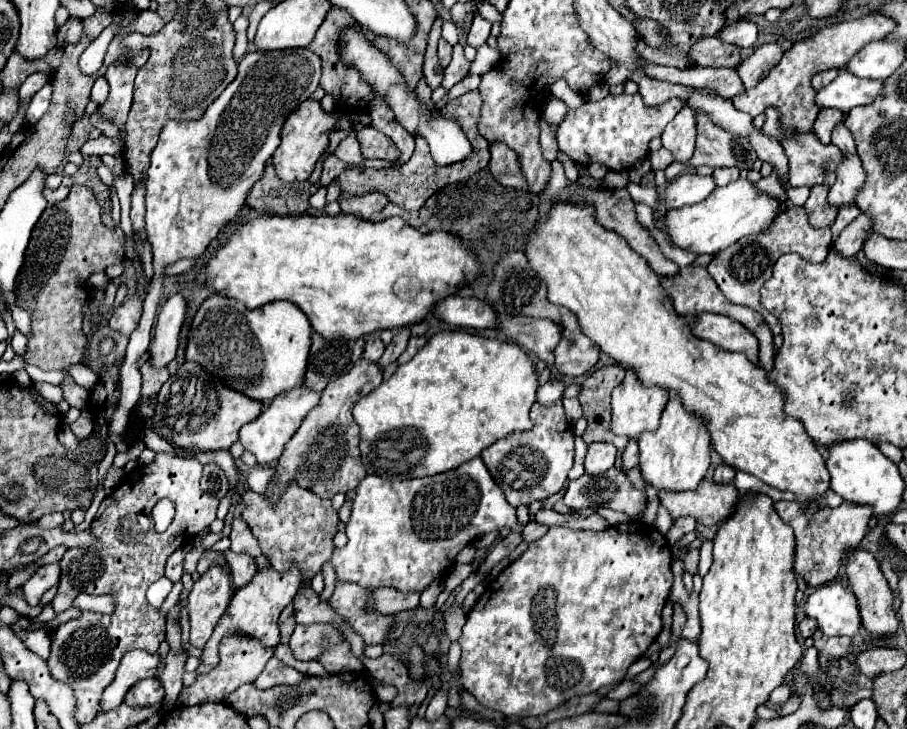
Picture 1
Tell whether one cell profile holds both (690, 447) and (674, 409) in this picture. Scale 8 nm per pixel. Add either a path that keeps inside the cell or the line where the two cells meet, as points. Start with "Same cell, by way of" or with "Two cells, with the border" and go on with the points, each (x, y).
Same cell, by way of (669, 432)

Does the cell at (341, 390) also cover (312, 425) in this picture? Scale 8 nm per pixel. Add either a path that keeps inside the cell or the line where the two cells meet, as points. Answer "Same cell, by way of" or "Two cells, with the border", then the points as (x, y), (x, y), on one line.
Same cell, by way of (322, 415)

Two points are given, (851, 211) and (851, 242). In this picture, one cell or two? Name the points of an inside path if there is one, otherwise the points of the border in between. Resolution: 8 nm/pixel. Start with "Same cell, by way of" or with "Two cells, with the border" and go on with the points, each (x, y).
Two cells, with the border (832, 243), (835, 243), (837, 241), (837, 238), (839, 238), (841, 232), (860, 214), (860, 211)

